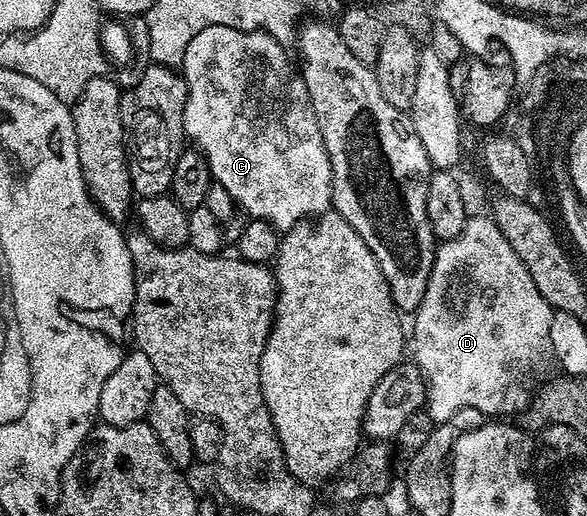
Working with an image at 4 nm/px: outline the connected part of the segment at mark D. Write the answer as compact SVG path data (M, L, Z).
M467 218L460 237L439 242L434 252L432 273L428 277L428 289L424 289L424 301L420 301L417 312L413 316L413 319L415 318L415 357L413 356L413 358L416 360L416 365L422 370L422 377L426 381L426 402L424 407L427 412L430 410L430 415L434 418L433 422L435 424L447 422L457 411L468 409L469 407L480 409L487 417L514 417L525 411L538 388L546 382L551 374L550 366L553 368L556 363L554 350L552 349L552 337L550 336L553 316L554 311L550 303L544 301L544 297L540 293L540 289L536 289L528 269L524 269L520 257L516 257L512 245L508 245L504 233L500 233L500 229L494 224L493 218Z

